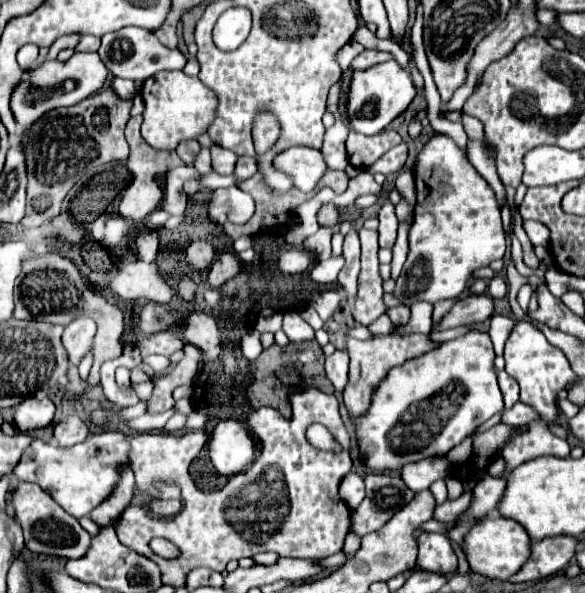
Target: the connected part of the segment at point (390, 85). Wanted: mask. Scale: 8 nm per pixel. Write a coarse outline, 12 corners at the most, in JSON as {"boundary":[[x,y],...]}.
{"boundary":[[394,59],[352,71],[350,129],[380,133],[406,111],[412,77]]}

